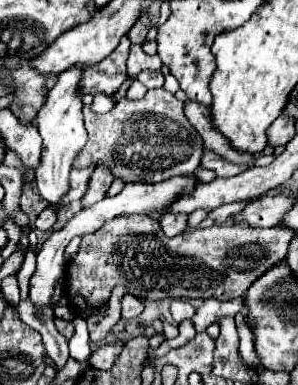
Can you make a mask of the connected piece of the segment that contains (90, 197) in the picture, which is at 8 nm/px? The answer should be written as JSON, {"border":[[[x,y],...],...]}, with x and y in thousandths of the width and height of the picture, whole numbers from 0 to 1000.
{"border":[[[346,429],[319,434],[319,444],[305,449],[305,475],[292,486],[292,506],[279,506],[272,532],[299,538],[299,532],[339,522],[352,512],[352,501],[359,501],[359,491],[366,491],[366,481],[372,481],[379,465],[386,460],[372,455],[372,444],[359,434],[346,434]]]}

